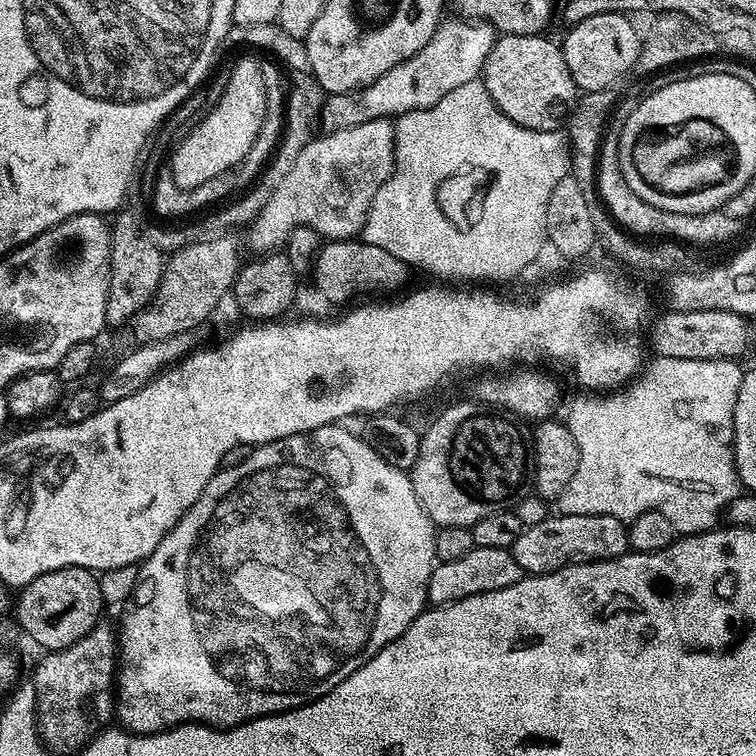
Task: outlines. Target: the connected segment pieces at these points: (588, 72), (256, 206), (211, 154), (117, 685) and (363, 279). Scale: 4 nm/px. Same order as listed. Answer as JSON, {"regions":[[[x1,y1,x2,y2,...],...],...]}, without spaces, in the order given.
{"regions":[[[623,12,594,14,594,18,586,18,567,29,569,32,562,39,564,61,570,70,570,78,581,93,611,88,619,76,635,69,642,36,628,20,631,19]],[[311,71,292,72,290,83,286,88,286,111,282,125,282,139,279,141,279,143,281,142,280,149,276,152,276,161,261,174,260,181,258,181,241,200,233,199,231,201,233,204,230,205,225,212,218,213,213,220,204,220,201,224,194,225,193,228,172,228,176,226,164,226,168,228,149,227,147,233,150,242,154,242,154,246,158,251,171,254,182,250,187,244,193,244,197,238,222,236,229,230,232,230,235,224,245,223,244,225,247,225,251,223,252,220,255,219,255,216,262,210,262,206,266,206,266,202,270,202,270,194,274,194,280,177,290,170,294,158,298,158,300,151,308,145,309,140,313,139,314,131,312,132,312,127,314,129,317,127,320,118,320,107,324,104,325,95,324,89,321,88,320,83,313,78]],[[258,59,240,60,232,68,220,101,193,126,188,137,176,148,172,156,170,171,172,180,179,188,202,186,210,178,223,176,235,164,248,156,260,136,260,127,266,110,266,90,262,86,262,74,258,70]],[[327,424,324,428,315,428,302,434,288,436,284,440,275,440,269,444,261,444,253,447,252,452,245,460,237,462,233,468,221,467,216,475,210,478,210,482,202,490,202,494,190,506,190,510,184,512,184,516,162,538,160,545,148,555,147,560,139,565,140,581,136,583,136,589,132,591,130,603,123,609,124,617,118,624,118,671,114,677,114,716,119,727,137,736,165,732,168,728,174,728,177,724,207,724,209,728,232,728,235,724,245,724,259,716,272,716,275,712,288,712,291,708,297,708,303,704,309,704,322,694,334,690,338,682,350,678,354,670,361,668,371,656,376,656,378,650,382,650,390,642,394,642,406,629,413,624,421,612,425,611,428,604,428,583,434,565,437,563,434,554,434,525,428,519,428,515,422,510,418,498,414,494,411,475,407,471,395,468,390,462,380,457,367,442,354,431,347,432,344,426]],[[362,238,350,240,330,240,321,243,320,250,312,261,310,277,316,292,324,300,332,304,344,304,364,298,367,292,372,294,388,294,410,275,407,264,403,264,394,254,386,254,378,246,370,246]]]}

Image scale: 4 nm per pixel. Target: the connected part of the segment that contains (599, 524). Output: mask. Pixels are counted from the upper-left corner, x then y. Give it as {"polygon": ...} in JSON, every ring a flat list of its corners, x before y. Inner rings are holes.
{"polygon":[[549,514,538,526,524,528,510,551,521,573,540,576,572,564,618,559,629,551,628,529,625,521,610,518,610,514]]}

